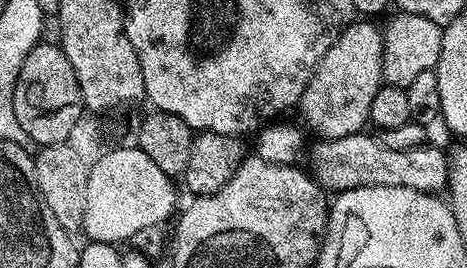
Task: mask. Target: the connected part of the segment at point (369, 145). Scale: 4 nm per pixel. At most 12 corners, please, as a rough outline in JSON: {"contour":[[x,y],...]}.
{"contour":[[374,134],[320,142],[314,178],[331,193],[439,193],[449,159],[389,149]]}

